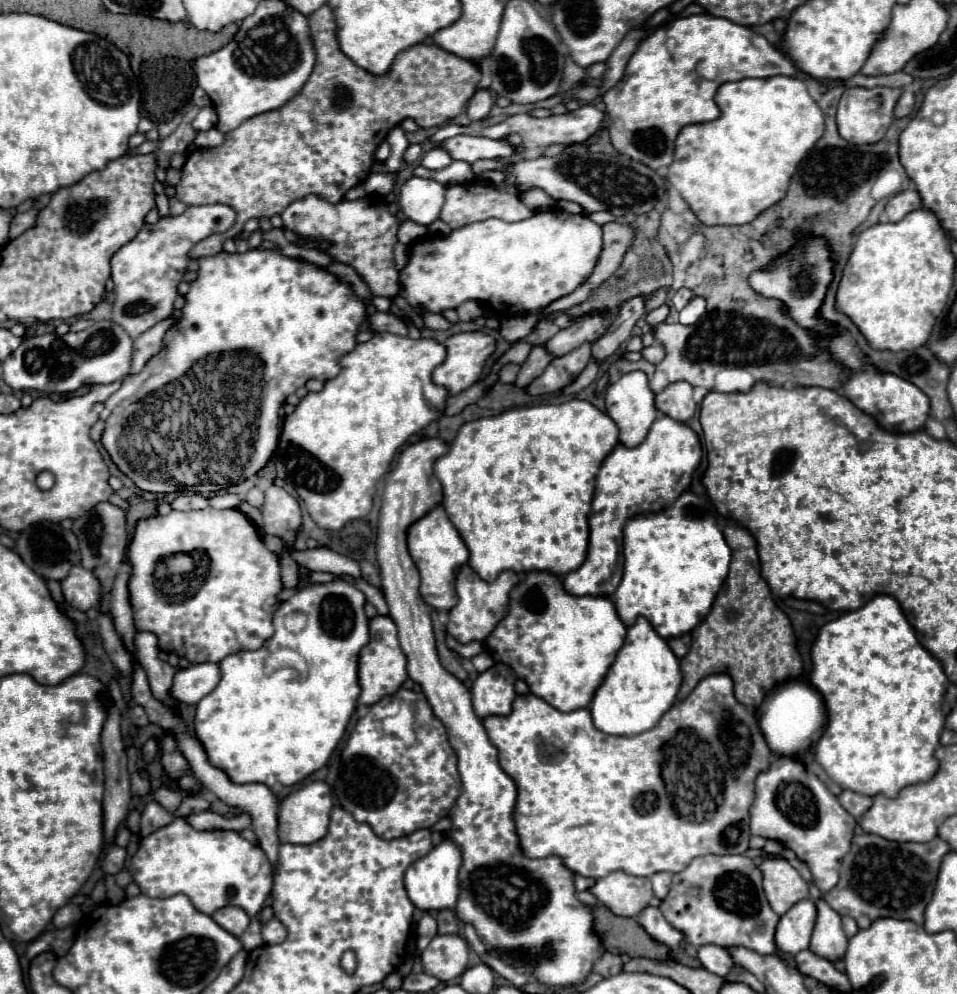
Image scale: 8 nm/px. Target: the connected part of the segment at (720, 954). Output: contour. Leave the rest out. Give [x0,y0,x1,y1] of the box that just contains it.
[697,945,733,977]

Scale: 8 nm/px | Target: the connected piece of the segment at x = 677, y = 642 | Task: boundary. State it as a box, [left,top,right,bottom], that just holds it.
[667,635,691,659]

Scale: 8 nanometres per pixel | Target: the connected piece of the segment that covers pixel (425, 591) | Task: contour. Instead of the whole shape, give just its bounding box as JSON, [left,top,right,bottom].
[407,505,469,611]

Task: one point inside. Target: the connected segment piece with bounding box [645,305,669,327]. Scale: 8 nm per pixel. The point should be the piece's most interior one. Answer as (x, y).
(654, 317)

